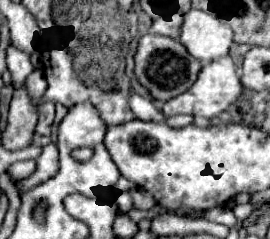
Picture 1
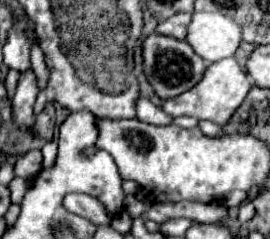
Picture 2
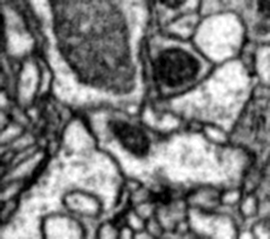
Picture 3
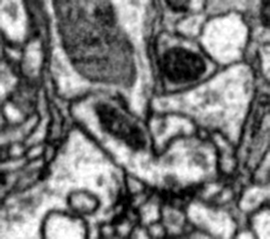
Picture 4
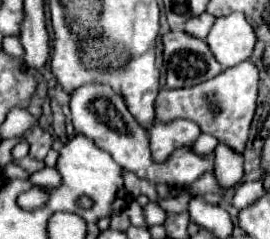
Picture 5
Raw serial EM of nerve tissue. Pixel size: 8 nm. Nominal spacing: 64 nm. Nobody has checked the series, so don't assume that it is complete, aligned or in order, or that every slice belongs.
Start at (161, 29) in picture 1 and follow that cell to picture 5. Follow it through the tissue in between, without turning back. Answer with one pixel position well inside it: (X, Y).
(200, 26)

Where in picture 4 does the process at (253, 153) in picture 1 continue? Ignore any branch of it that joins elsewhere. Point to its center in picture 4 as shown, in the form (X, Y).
(189, 162)

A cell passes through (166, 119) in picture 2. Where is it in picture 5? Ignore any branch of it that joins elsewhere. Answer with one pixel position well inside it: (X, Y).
(165, 139)

